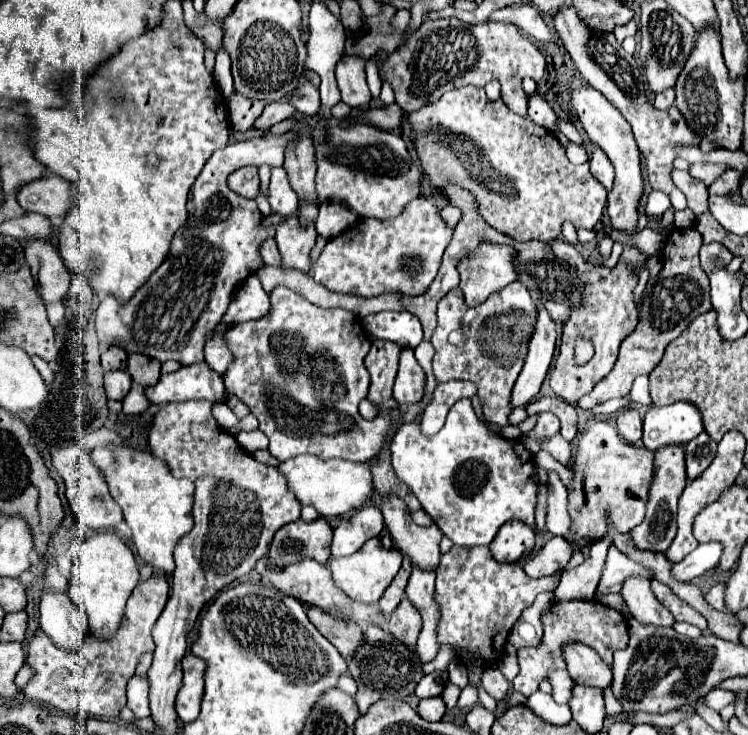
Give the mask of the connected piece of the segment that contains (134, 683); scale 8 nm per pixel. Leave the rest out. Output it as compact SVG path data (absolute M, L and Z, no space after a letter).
M132 676L128 682L128 708L134 712L136 718L146 718L150 716L148 710L148 680L140 676Z

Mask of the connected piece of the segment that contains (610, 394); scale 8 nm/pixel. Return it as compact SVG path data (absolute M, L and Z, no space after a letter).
M694 227L688 230L676 230L668 236L664 246L664 266L658 276L650 278L646 290L640 300L640 320L636 330L622 342L618 360L612 372L594 386L594 390L578 400L578 406L584 410L592 410L596 404L602 404L610 398L620 398L630 394L632 382L640 374L650 374L654 366L662 360L664 348L668 342L676 340L686 326L700 314L712 310L710 306L710 288L704 270L700 268L699 251L702 246L702 236Z

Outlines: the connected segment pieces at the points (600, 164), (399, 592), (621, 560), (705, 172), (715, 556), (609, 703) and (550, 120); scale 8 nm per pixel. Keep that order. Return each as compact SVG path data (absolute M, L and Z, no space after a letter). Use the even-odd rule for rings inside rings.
M592 144L592 156L590 156L590 172L594 174L594 178L598 178L598 182L602 182L606 186L606 190L612 188L614 168L612 168L610 160L606 158L604 150L594 144Z
M404 556L402 568L398 570L398 574L396 574L394 580L392 580L392 584L386 588L384 596L382 596L380 602L378 602L380 610L382 610L386 616L400 604L400 600L402 600L402 596L404 596L404 590L406 590L406 584L408 584L408 578L410 578L410 572L412 572L410 558Z
M614 544L610 546L608 550L608 558L606 558L606 568L604 568L604 574L600 578L600 584L598 584L598 590L596 594L598 596L604 596L604 594L618 594L622 590L622 584L626 580L626 576L630 574L636 574L636 576L646 576L646 578L654 578L650 570L646 570L644 566L636 564L634 560L630 560L626 554L622 554Z
M698 162L690 164L689 172L692 178L698 178L702 182L706 182L706 186L710 186L714 180L720 178L722 172L726 172L730 166L728 164L712 164L709 162Z
M716 540L706 542L706 544L698 544L696 550L690 552L688 558L684 558L682 562L678 562L674 566L674 570L672 570L674 578L678 578L682 582L688 582L688 580L694 580L694 578L702 576L704 572L712 570L718 564L718 560L722 556L722 550L724 550L722 542L716 542Z
M610 688L604 690L604 700L606 700L606 712L608 712L608 714L622 714L622 706L620 706L620 702L612 696Z
M536 94L536 100L530 100L528 116L532 118L534 124L540 124L540 126L548 128L550 132L556 130L556 114L554 114L554 110L550 108L550 104L546 104L538 94Z

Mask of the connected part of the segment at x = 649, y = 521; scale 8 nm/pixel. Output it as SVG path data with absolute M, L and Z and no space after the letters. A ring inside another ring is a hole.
M662 446L662 450L656 450L654 460L654 482L650 488L650 500L646 506L646 518L640 526L632 530L632 542L642 550L652 552L666 552L672 544L672 538L678 530L676 526L676 502L686 486L686 466L684 466L684 446Z

